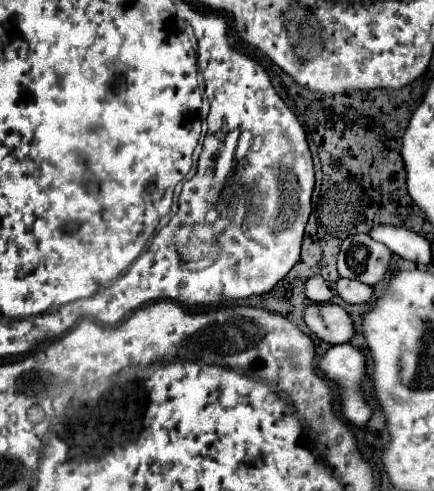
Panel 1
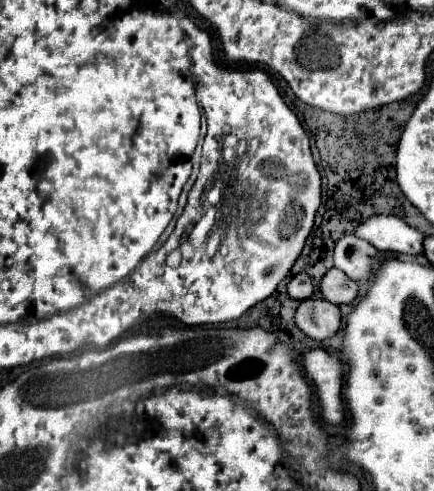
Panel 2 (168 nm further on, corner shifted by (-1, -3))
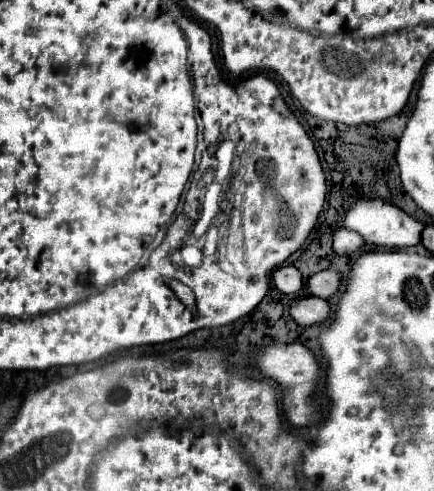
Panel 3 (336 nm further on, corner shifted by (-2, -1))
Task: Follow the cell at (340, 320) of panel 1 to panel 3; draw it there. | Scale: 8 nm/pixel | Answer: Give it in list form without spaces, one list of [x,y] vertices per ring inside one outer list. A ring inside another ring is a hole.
[[[308,295],[308,297],[296,299],[290,307],[290,313],[298,325],[310,327],[310,325],[326,323],[330,319],[330,305],[324,299]]]

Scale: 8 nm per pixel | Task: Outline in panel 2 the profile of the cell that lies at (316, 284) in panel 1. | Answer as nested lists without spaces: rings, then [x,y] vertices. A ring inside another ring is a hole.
[[[297,273],[291,277],[289,285],[287,285],[287,293],[293,297],[293,299],[307,299],[313,295],[313,283],[311,283],[311,277],[307,273]]]

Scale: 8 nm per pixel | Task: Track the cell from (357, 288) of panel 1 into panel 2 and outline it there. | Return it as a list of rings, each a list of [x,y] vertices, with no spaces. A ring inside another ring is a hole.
[[[329,269],[321,283],[319,283],[319,289],[323,293],[323,297],[335,305],[341,305],[341,303],[353,303],[355,297],[357,297],[357,283],[351,281],[349,277],[345,277],[345,273],[341,273],[339,269]]]

